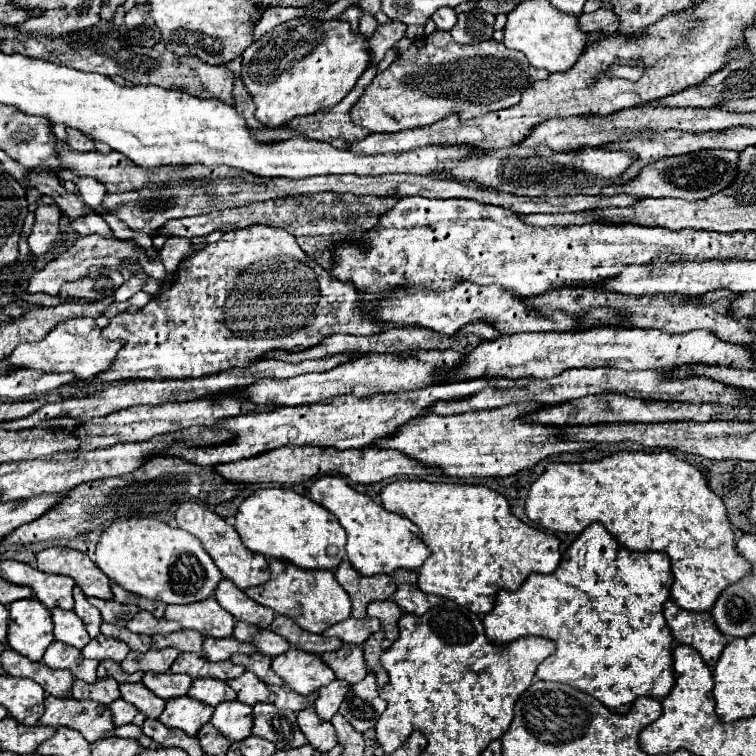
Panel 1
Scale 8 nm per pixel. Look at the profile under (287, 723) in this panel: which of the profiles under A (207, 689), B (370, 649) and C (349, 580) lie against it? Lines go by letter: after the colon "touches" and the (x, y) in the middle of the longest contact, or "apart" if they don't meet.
A: apart
B: apart
C: apart

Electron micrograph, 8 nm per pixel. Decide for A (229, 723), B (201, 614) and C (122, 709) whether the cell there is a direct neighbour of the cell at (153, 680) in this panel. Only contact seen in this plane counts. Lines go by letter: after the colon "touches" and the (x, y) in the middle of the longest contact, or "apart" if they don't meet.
A: apart
B: apart
C: apart

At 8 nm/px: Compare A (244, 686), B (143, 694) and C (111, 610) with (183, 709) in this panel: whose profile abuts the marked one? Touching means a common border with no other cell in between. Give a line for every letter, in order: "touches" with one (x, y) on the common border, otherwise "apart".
A: apart
B: touches (163, 710)
C: apart

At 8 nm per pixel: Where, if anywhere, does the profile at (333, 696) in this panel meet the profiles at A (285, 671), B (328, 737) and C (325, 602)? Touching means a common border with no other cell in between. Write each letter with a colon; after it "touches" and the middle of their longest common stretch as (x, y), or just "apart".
A: touches (325, 685)
B: touches (318, 715)
C: apart

